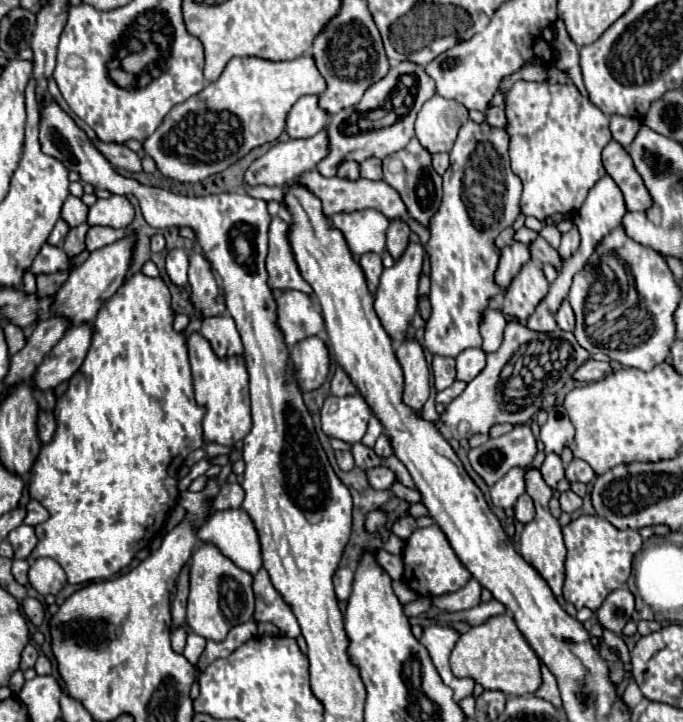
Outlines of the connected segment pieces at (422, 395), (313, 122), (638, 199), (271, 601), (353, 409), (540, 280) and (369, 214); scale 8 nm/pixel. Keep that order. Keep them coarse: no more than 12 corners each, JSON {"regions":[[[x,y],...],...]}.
{"regions":[[[403,340],[403,400],[419,412],[429,398],[429,366],[417,340]],[[301,96],[287,114],[289,138],[311,138],[329,122],[317,96]],[[619,142],[603,150],[603,164],[621,188],[627,210],[647,210],[651,194]],[[265,568],[253,576],[255,622],[271,622],[285,636],[299,636],[291,606]],[[329,396],[321,428],[361,442],[371,410],[363,396]],[[529,260],[505,292],[503,312],[527,322],[549,282]],[[375,210],[331,216],[353,254],[383,254],[389,220]]]}

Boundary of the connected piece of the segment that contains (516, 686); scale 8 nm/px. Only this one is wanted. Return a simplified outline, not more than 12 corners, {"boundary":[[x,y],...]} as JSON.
{"boundary":[[509,614],[461,634],[457,678],[533,694],[539,658]]}

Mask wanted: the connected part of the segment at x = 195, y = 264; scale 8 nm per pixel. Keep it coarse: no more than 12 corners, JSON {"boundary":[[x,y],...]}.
{"boundary":[[189,250],[191,302],[203,318],[225,312],[215,272]]}

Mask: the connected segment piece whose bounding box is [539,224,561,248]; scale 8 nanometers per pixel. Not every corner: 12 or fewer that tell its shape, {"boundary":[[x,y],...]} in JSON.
{"boundary":[[549,224],[539,234],[557,248],[561,234]]}

